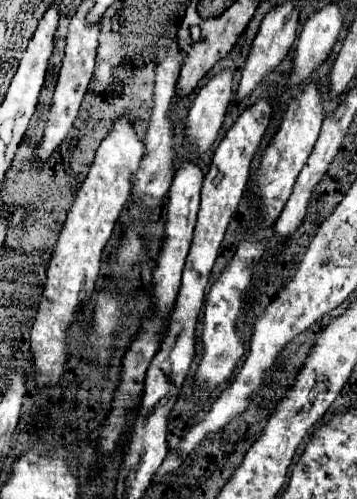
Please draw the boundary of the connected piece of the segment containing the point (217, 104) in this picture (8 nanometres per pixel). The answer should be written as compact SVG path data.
M229 69L219 71L215 77L203 85L193 101L193 107L189 109L187 117L187 137L193 139L197 145L197 153L207 151L213 141L217 139L217 133L223 125L227 107L233 99L233 73Z

